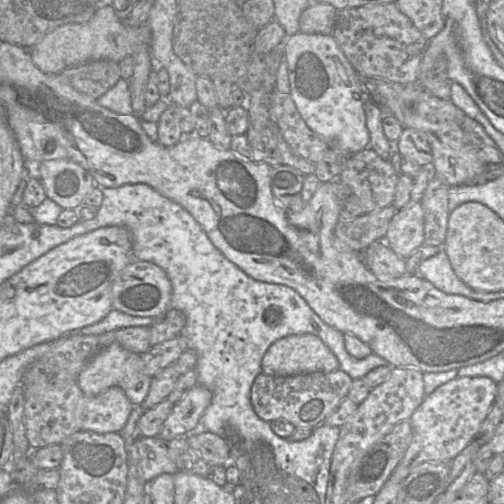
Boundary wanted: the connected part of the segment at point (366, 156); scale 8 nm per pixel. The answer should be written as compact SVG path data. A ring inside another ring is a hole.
M371 147L349 156L337 178L350 187L364 214L393 203L398 179L391 162L382 159Z

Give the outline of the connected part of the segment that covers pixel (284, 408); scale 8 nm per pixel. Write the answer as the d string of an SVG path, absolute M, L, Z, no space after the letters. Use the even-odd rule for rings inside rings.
M341 369L287 377L260 373L256 376L250 400L257 416L266 421L286 420L295 428L314 428L348 395L353 379Z

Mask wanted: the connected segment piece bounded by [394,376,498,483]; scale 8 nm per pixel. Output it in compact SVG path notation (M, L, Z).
M457 377L437 387L413 412L413 439L394 470L400 481L423 462L451 462L476 437L495 402L498 384L489 377Z

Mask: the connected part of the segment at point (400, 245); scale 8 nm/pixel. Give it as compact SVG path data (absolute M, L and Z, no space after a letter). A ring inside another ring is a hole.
M420 201L396 211L384 242L404 259L424 245L424 212Z

